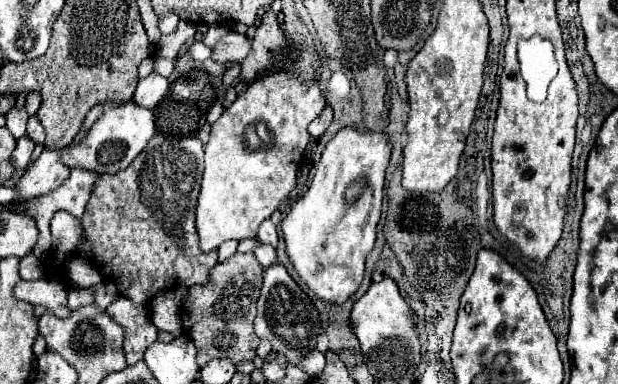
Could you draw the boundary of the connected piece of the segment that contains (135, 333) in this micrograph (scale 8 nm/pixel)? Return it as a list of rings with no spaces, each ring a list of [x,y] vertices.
[[[118,297],[108,305],[108,311],[126,329],[126,363],[134,365],[144,357],[144,351],[156,341],[156,329],[150,319],[150,309],[146,305],[134,305],[128,297]]]

